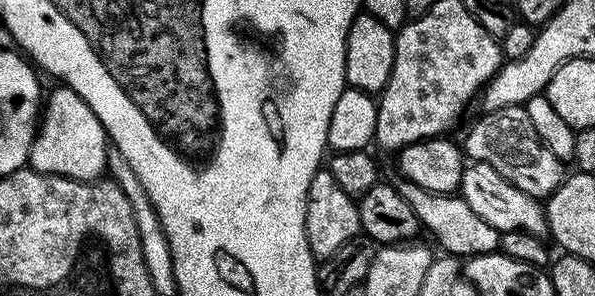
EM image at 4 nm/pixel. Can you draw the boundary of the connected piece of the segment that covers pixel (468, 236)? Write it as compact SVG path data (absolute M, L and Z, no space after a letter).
M400 178L397 183L401 197L409 201L413 213L417 213L420 228L428 231L451 257L470 257L473 255L490 255L499 251L499 237L501 232L493 229L489 221L481 221L473 209L458 194L438 195L432 191L421 189L410 181Z

